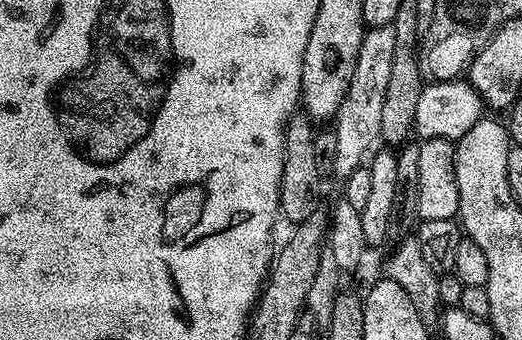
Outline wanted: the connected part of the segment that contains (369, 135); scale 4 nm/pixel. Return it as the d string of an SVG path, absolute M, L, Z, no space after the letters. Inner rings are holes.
M374 25L366 28L365 38L359 47L359 59L355 67L355 75L349 84L349 91L335 118L333 129L336 138L336 156L334 171L338 178L350 177L362 164L361 161L374 148L373 140L376 142L381 136L381 120L383 119L383 95L387 95L387 79L391 79L391 59L395 55L395 31L392 25Z

